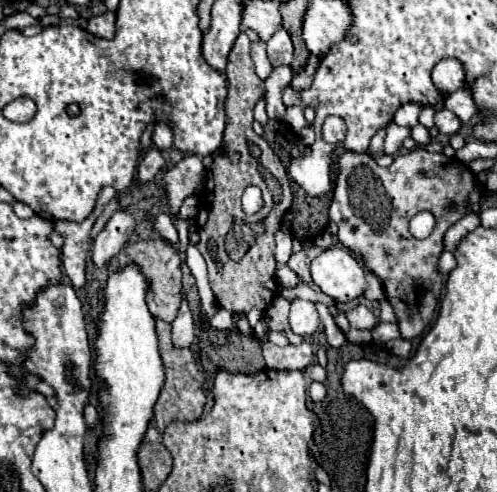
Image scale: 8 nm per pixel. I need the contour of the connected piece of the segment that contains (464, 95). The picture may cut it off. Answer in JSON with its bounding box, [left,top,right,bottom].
[444,87,476,123]

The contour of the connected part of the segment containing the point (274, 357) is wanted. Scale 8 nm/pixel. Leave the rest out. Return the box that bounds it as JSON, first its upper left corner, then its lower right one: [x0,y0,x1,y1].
[262,341,314,371]

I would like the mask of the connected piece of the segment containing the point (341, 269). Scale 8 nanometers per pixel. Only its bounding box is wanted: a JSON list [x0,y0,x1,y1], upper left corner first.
[312,249,366,305]

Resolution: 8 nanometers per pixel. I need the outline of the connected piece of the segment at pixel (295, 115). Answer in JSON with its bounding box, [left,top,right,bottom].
[284,107,308,133]

